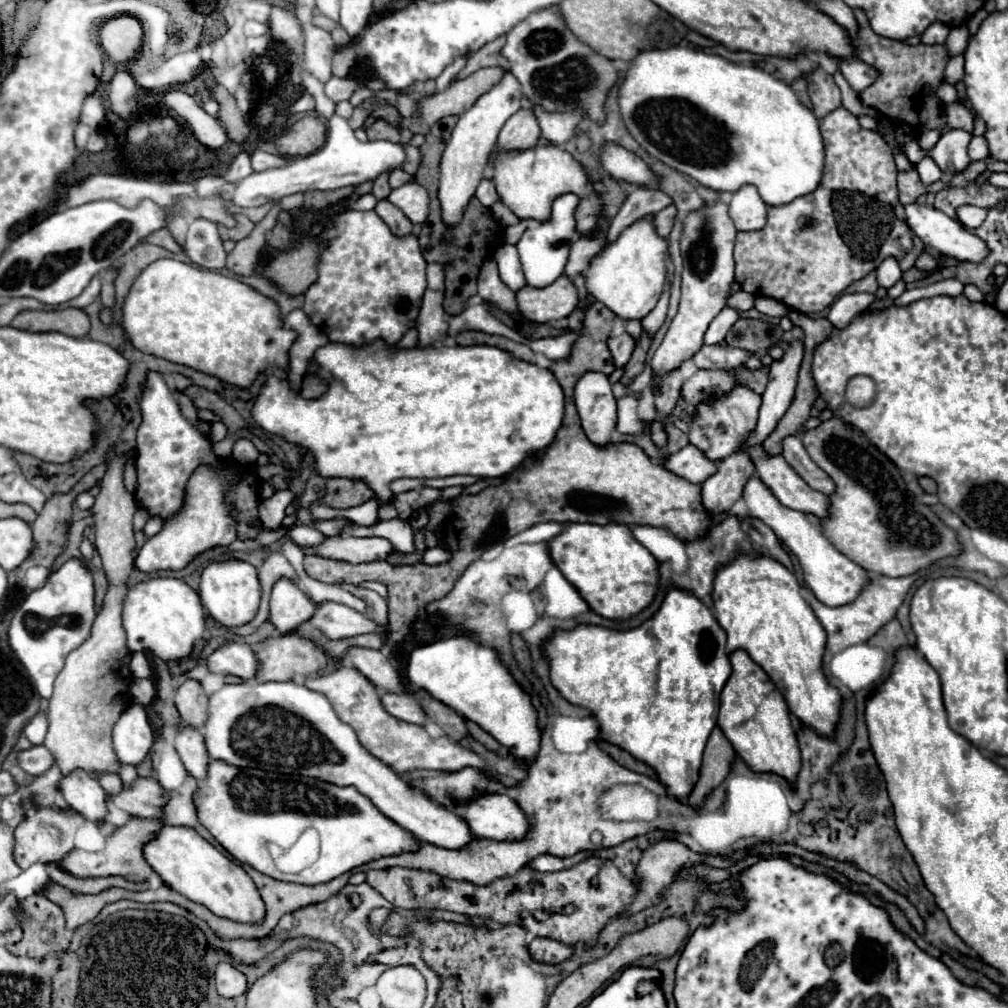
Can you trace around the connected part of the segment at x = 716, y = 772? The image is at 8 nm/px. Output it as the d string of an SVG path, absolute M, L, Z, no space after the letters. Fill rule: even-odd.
M714 727L714 731L710 733L710 739L706 743L706 749L704 749L702 769L700 769L698 781L696 781L694 789L690 791L690 795L688 795L690 805L694 805L694 807L702 805L704 797L714 787L718 787L724 781L724 777L730 773L730 765L732 765L734 757L736 757L734 747L724 737L720 727Z

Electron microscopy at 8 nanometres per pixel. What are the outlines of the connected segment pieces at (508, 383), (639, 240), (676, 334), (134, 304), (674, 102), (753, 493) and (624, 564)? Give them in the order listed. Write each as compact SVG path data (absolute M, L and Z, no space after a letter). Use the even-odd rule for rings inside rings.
M382 339L372 341L368 345L362 345L362 347L328 341L326 345L316 349L310 363L318 365L314 375L324 379L326 385L328 385L324 395L320 395L318 399L304 399L304 397L300 397L300 391L292 391L288 379L280 379L280 377L268 373L268 377L266 377L264 385L260 387L260 393L254 401L252 419L264 431L268 431L272 435L278 435L278 437L286 439L288 443L304 447L308 453L312 453L314 461L316 461L316 471L318 471L320 477L346 477L346 479L354 479L354 481L364 481L376 493L376 499L380 503L387 503L391 501L391 498L393 499L394 494L391 492L389 485L394 479L402 479L402 477L428 479L428 477L448 477L448 475L474 475L474 477L502 477L502 475L508 475L528 455L534 455L534 453L546 449L552 443L556 431L562 425L562 417L564 417L562 387L558 385L556 377L548 369L542 369L538 365L520 361L520 359L512 357L508 351L502 351L502 349L490 347L490 345L472 345L472 347L460 347L460 345L456 345L456 347L446 347L446 345L444 347L432 347L430 345L430 347L398 349L398 347L388 345Z
M654 215L640 217L638 221L634 221L634 225L628 225L616 241L608 243L594 257L594 261L590 261L584 273L588 291L596 297L596 301L604 303L620 319L646 317L654 309L666 283L666 273L670 265L668 247L668 241L660 237L654 229Z
M716 201L712 205L704 205L702 209L690 213L684 221L684 233L680 241L684 271L682 271L682 301L680 309L670 323L670 329L664 335L664 341L656 349L650 367L654 373L654 381L674 369L678 369L684 361L692 359L700 347L704 345L704 333L710 321L726 307L726 297L730 293L730 285L734 283L734 239L736 227L728 215L728 203Z
M158 259L136 277L122 305L120 327L124 337L138 351L216 375L218 379L238 387L250 387L258 373L266 369L288 369L288 351L296 339L294 331L282 327L278 305L272 299L260 295L238 279L176 259Z
M688 47L640 51L618 89L618 107L628 133L642 149L714 191L734 193L750 183L758 187L762 201L772 207L812 193L822 179L824 145L818 119L798 101L790 85L752 65L730 63L720 55L708 55ZM644 103L654 105L654 111L640 113L638 121L638 109Z
M750 477L746 481L742 499L744 499L746 507L748 507L748 515L764 521L776 533L776 537L796 555L796 559L798 559L798 563L802 567L806 585L814 591L814 595L824 605L830 605L830 607L846 605L846 601L854 601L854 597L858 597L858 593L862 591L862 585L866 585L866 581L868 581L866 571L860 565L856 565L854 561L850 561L846 555L842 555L822 535L820 519L816 515L784 507L758 477Z
M564 523L560 535L548 541L550 557L562 575L578 589L592 611L606 619L630 619L648 607L658 589L658 561L632 537L628 525Z

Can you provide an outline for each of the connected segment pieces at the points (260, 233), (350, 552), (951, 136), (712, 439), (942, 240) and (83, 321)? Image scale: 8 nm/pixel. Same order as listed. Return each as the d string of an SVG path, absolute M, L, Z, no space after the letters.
M272 207L270 213L254 227L250 237L236 243L232 253L226 257L226 269L236 275L252 275L258 263L258 253L266 245L266 233L276 225L276 217L282 207Z
M334 535L334 537L326 537L320 545L302 547L302 551L326 559L346 561L346 563L368 563L368 561L386 559L394 551L394 547L384 537Z
M950 129L940 137L936 147L930 151L930 157L936 161L942 173L956 175L968 167L970 159L966 153L970 139L972 133L966 133L964 129Z
M736 385L734 389L730 389L730 393L724 393L722 397L710 401L710 405L698 405L698 417L694 417L694 421L688 423L690 443L696 445L712 461L724 459L740 451L740 447L746 443L748 435L756 427L760 403L762 397L756 391L752 391L748 385Z
M910 203L904 207L904 211L906 211L906 223L908 223L910 231L916 233L926 247L932 247L938 253L954 257L958 261L974 261L976 263L988 255L988 247L980 237L968 233L956 219L944 215L942 211L928 207L928 205L920 205L920 203Z
M60 309L60 311L22 311L12 323L16 329L24 331L58 331L70 337L86 337L90 331L88 315L82 309Z

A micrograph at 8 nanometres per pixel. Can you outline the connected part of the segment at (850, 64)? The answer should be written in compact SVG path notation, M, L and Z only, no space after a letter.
M838 61L842 75L854 89L854 93L862 93L866 87L870 87L878 79L878 71L864 61Z

